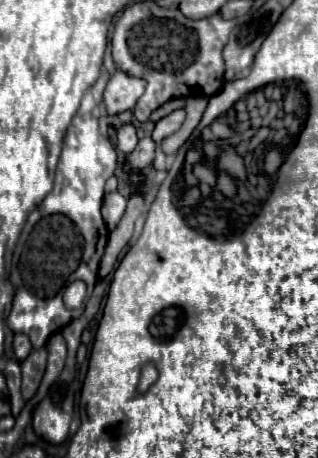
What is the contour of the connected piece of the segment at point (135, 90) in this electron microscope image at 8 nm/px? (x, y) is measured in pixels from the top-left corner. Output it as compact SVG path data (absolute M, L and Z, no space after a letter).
M116 70L104 90L104 104L108 114L120 114L124 110L132 110L138 98L144 94L146 80L128 76L122 70Z

